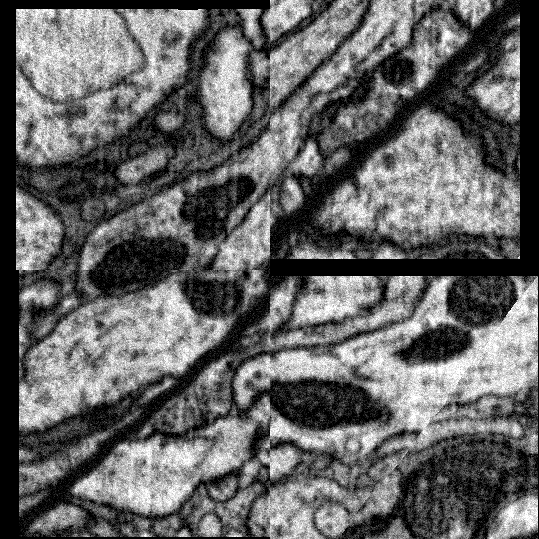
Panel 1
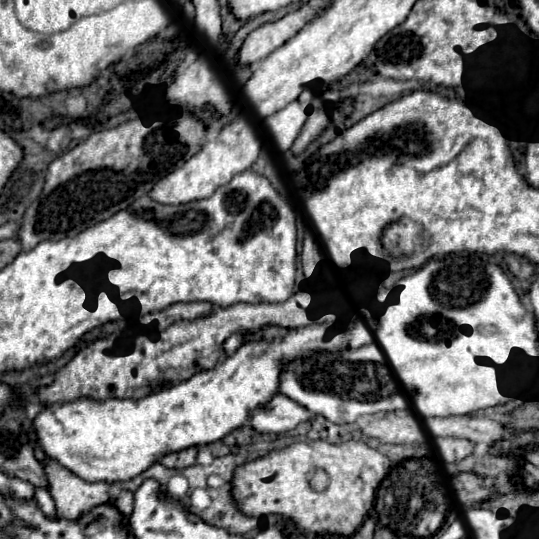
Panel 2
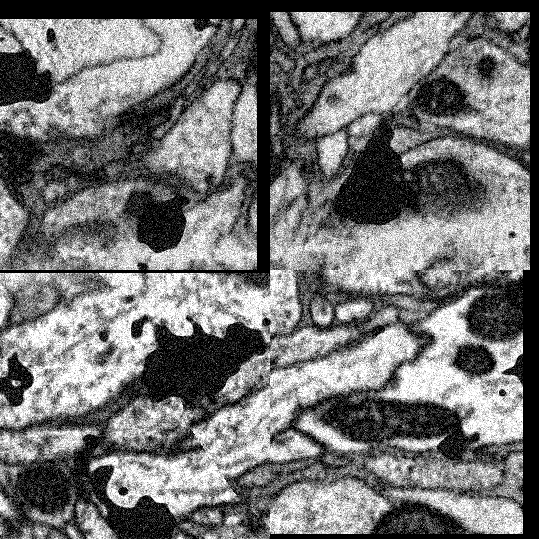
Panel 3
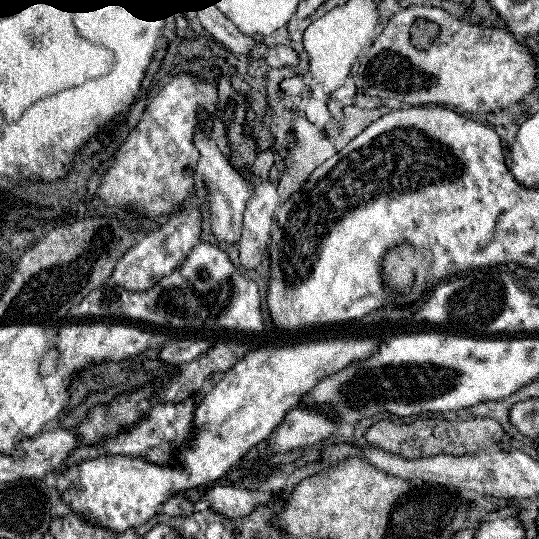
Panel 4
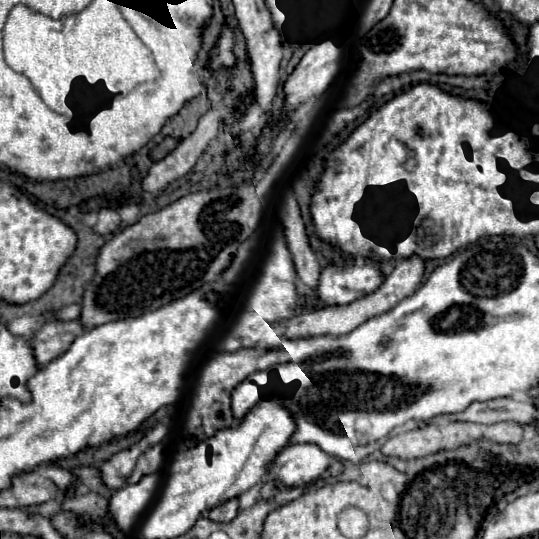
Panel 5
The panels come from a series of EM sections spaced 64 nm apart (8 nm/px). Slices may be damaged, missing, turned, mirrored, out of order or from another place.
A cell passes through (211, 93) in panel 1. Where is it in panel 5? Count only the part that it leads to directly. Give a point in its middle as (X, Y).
(223, 56)

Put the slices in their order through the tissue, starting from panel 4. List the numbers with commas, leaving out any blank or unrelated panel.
4, 3, 2, 5, 1

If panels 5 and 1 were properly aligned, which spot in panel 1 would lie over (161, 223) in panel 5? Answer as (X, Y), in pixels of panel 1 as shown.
(141, 216)

